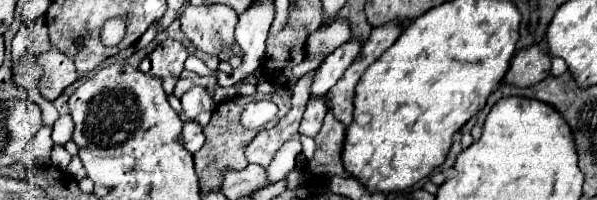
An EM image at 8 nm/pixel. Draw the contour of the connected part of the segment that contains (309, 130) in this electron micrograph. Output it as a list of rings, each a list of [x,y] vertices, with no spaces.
[[[324,98],[322,100],[310,100],[308,102],[308,108],[302,116],[302,122],[300,122],[300,128],[298,132],[304,134],[304,136],[316,136],[318,130],[320,130],[320,124],[322,124],[322,118],[326,116],[326,104],[324,104]]]

